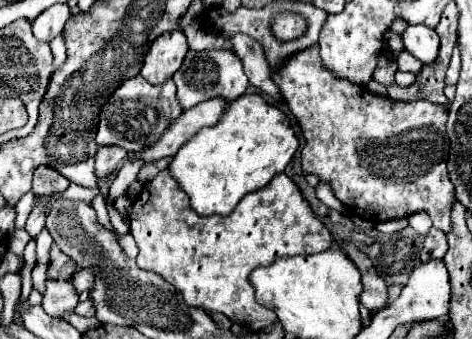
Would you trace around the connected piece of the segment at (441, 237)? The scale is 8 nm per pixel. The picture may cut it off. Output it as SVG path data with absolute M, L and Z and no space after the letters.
M430 228L430 232L426 234L426 240L424 240L424 248L422 248L422 262L428 262L428 260L434 260L434 258L444 258L446 254L446 234L442 230L436 230L436 228Z

